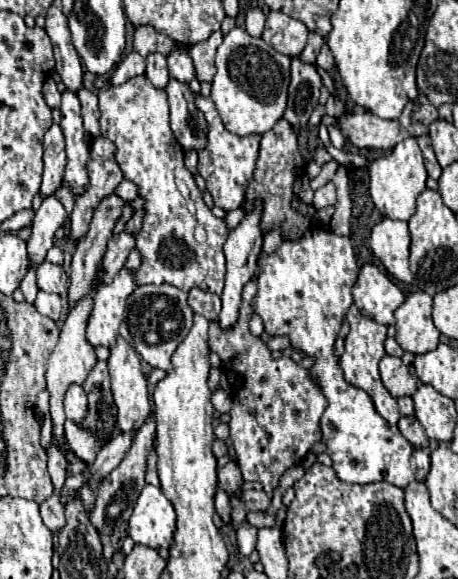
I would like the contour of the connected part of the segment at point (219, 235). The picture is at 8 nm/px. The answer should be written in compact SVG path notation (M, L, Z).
M145 74L99 92L101 134L115 142L117 164L123 176L139 186L145 198L145 218L137 236L143 256L137 284L171 284L183 292L201 288L219 294L225 280L223 244L229 236L227 222L217 218L201 198L193 174L183 164L183 148L169 126L165 92L155 88Z

